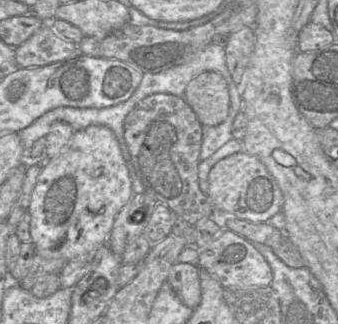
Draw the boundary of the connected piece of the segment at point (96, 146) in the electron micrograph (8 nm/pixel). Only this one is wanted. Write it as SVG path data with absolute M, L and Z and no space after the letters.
M92 125L82 130L74 131L72 139L66 147L66 149L56 158L52 160L47 160L45 162L31 195L31 202L28 209L28 213L31 219L30 234L32 238L32 243L34 244L37 253L39 253L44 258L63 259L66 262L73 261L76 259L90 258L93 252L99 246L107 243L117 214L131 200L133 195L134 192L132 190L132 183L129 176L129 170L127 168L120 143L118 142L113 131L108 127L101 125Z

